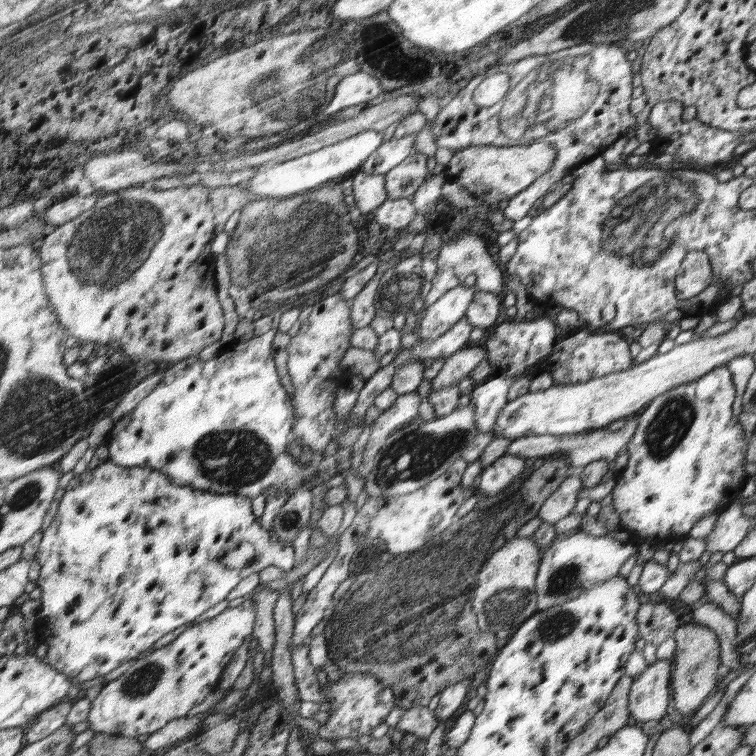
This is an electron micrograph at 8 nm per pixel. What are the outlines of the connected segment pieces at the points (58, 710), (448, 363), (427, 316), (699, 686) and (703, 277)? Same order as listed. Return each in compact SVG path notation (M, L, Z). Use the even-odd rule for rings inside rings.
M73 699L62 701L59 705L42 713L34 722L28 726L27 744L34 744L67 724L68 715L75 706Z
M464 347L444 359L444 364L435 378L430 381L434 391L458 385L462 378L469 376L470 372L487 358L487 350L482 347Z
M462 284L444 294L434 305L425 308L416 330L419 340L434 342L439 336L443 336L452 325L466 316L468 305L475 300L478 291L476 286L467 288Z
M685 623L679 626L673 635L676 640L676 651L673 656L674 666L671 675L671 687L674 688L675 707L680 714L685 715L701 708L708 694L716 685L721 664L719 638L706 626L698 623Z
M691 251L683 258L676 278L679 300L690 300L700 295L713 282L713 272L705 251Z

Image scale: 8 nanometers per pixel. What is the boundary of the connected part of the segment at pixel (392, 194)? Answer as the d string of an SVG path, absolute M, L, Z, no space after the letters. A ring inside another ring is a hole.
M413 153L385 175L385 186L389 199L411 199L428 176L428 157Z

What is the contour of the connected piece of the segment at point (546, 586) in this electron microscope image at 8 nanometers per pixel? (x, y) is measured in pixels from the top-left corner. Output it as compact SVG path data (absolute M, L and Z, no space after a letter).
M586 533L556 535L550 546L542 550L543 560L539 564L535 580L538 610L552 608L576 598L591 586L618 576L620 566L636 552L636 544L620 544L607 535L586 536Z

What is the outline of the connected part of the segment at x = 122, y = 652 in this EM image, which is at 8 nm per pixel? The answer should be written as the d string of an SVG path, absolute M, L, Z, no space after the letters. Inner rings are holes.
M112 460L96 470L88 468L69 483L61 500L58 516L45 530L43 543L35 560L42 565L41 577L36 582L36 585L39 585L43 591L41 614L48 617L54 626L50 638L45 642L49 646L46 660L51 667L63 671L64 674L76 676L80 682L112 673L123 666L124 662L140 658L166 634L178 630L184 624L194 622L198 616L202 616L210 608L224 602L230 591L247 576L256 574L268 566L277 566L286 572L294 566L292 543L278 540L272 532L268 532L261 524L258 524L256 516L248 510L250 497L239 494L218 494L200 490L194 486L180 486L168 476L169 474L164 471L152 467L122 466Z

